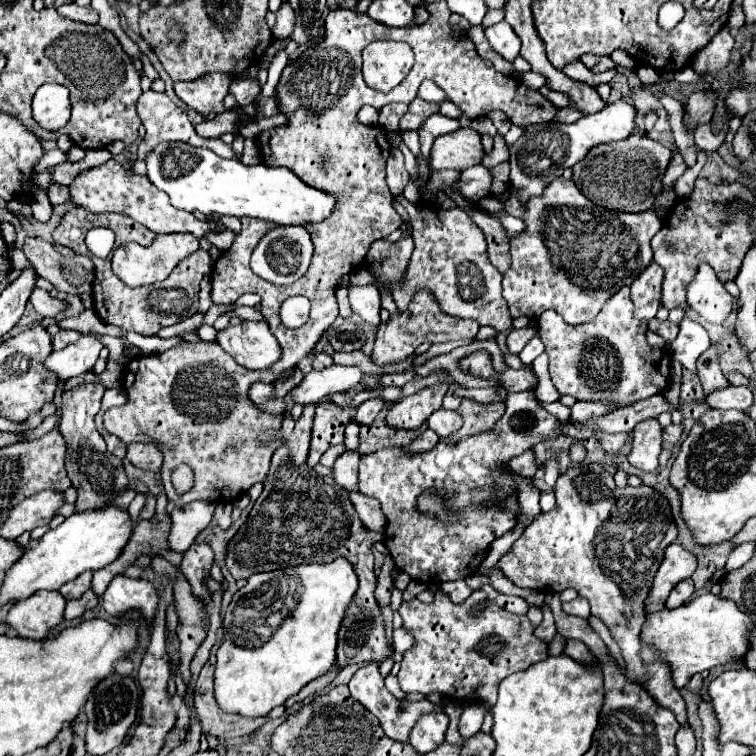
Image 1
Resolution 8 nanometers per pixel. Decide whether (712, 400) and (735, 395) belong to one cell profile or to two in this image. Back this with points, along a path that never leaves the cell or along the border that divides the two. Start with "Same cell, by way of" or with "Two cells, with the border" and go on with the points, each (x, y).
Same cell, by way of (724, 397)

